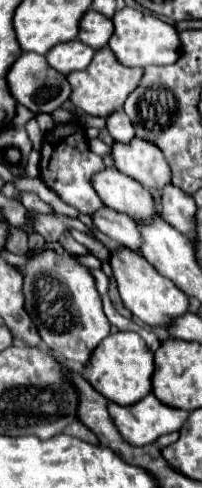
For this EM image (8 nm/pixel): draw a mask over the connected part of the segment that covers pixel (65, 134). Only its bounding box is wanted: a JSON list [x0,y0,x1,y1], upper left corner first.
[40,120,106,216]

